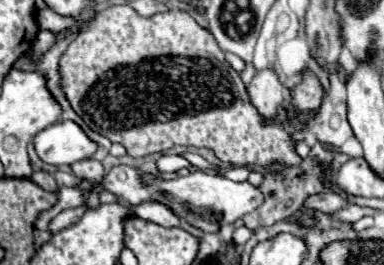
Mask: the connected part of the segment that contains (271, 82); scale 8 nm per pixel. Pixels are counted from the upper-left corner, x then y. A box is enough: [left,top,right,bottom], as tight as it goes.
[247,70,285,118]

